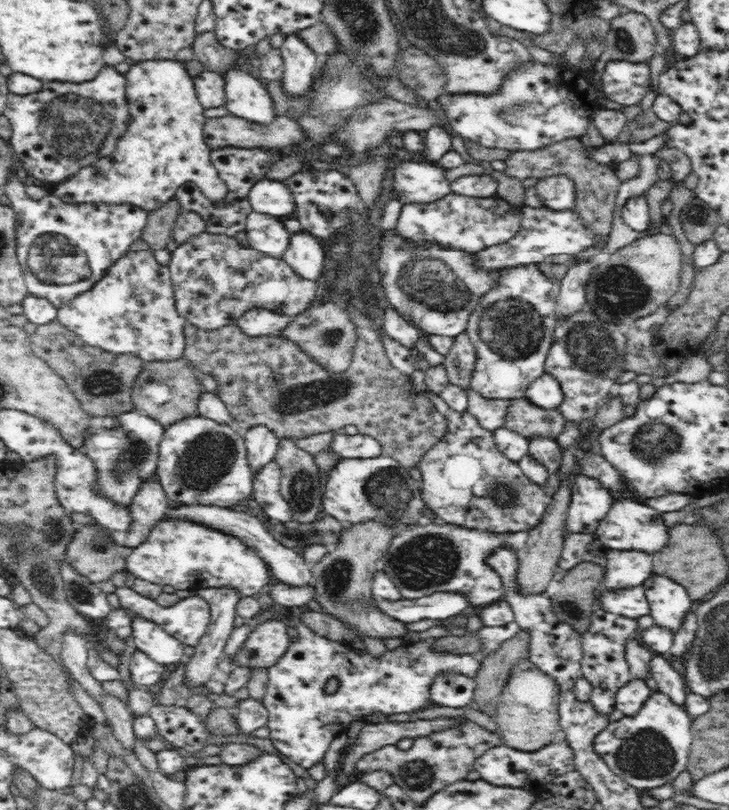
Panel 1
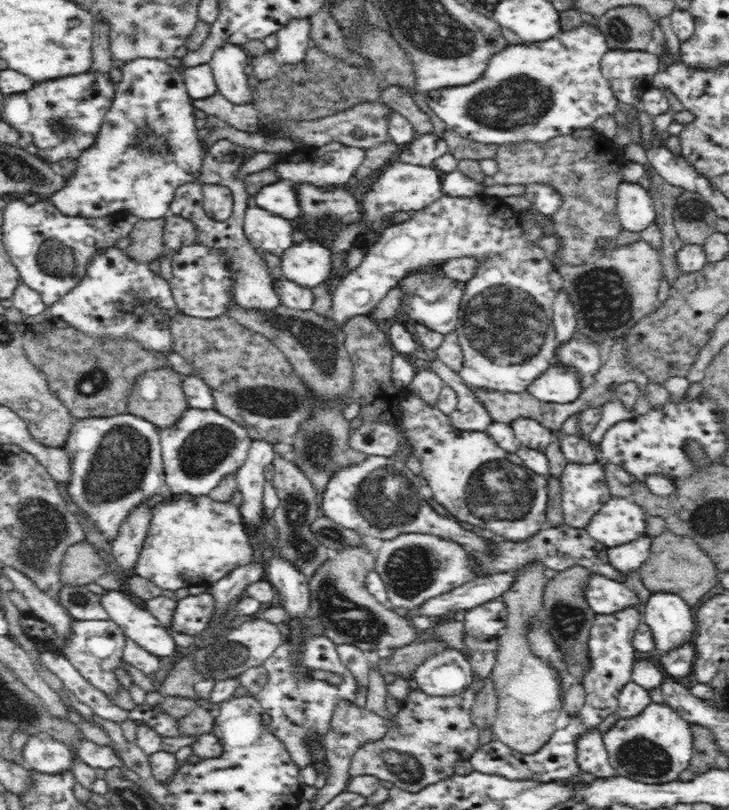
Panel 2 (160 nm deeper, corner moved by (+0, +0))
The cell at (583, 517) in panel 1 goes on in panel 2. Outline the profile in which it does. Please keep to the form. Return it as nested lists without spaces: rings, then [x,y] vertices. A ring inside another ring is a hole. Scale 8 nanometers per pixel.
[[[600,460],[590,464],[568,462],[559,480],[564,521],[574,528],[585,529],[592,516],[612,498]]]

